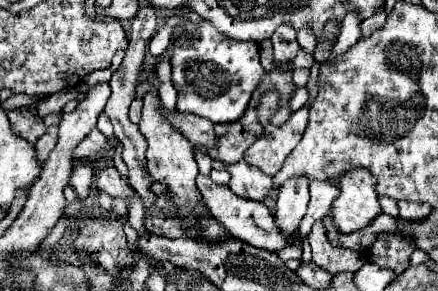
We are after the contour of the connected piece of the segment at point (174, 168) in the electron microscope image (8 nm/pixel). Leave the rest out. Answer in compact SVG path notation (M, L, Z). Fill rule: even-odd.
M156 89L148 91L144 97L142 97L142 119L138 123L140 127L140 133L146 137L148 141L148 151L146 151L146 159L148 159L148 171L152 175L154 181L160 181L160 183L166 183L168 185L168 193L172 195L174 199L174 205L178 205L178 211L180 211L180 217L184 221L188 221L188 225L194 225L194 217L200 215L200 229L204 229L204 235L212 241L216 239L222 239L224 235L224 229L220 229L220 223L214 221L212 217L208 217L208 209L204 207L202 203L202 197L196 189L196 175L198 175L198 167L196 167L196 161L194 161L194 145L182 135L178 133L178 129L174 129L166 115L160 111L160 95Z

